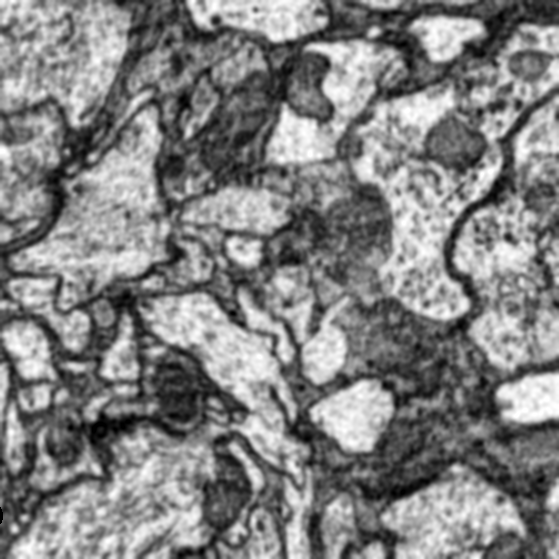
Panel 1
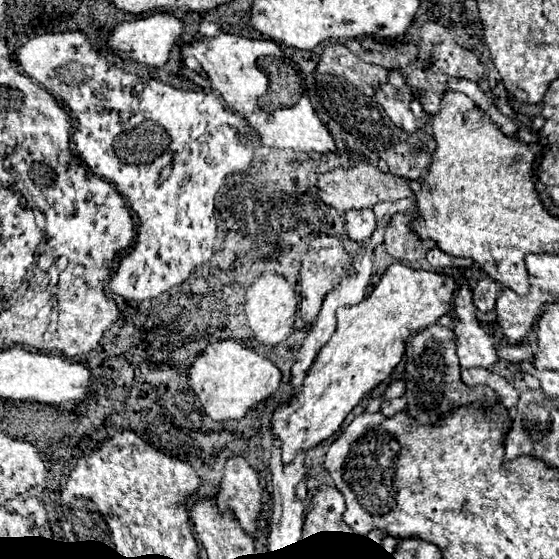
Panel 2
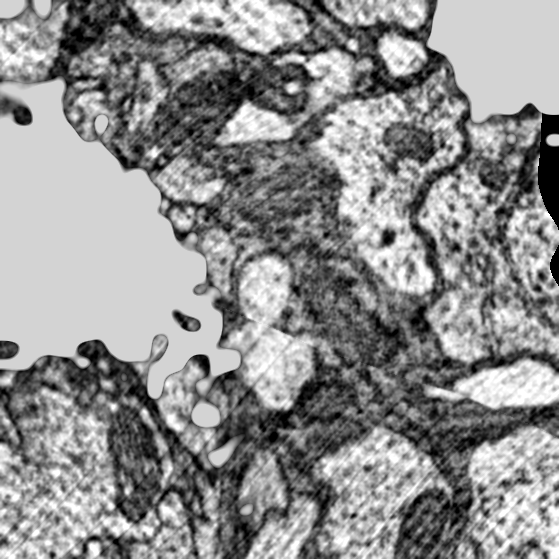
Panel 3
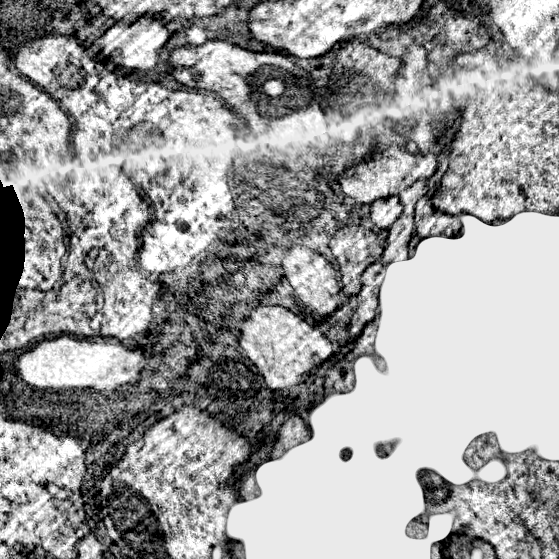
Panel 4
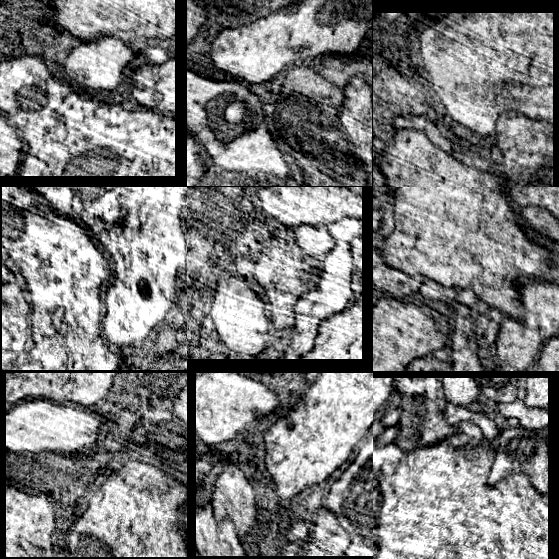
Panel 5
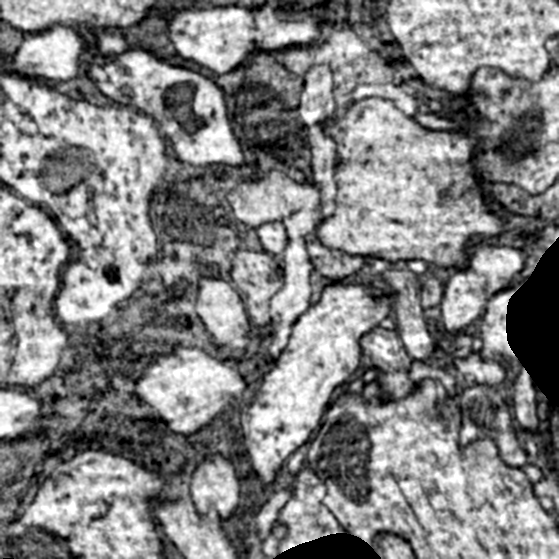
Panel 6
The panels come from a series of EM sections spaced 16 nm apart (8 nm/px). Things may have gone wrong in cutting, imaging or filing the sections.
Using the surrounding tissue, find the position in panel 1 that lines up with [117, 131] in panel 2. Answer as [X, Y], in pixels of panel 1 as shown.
[482, 130]

